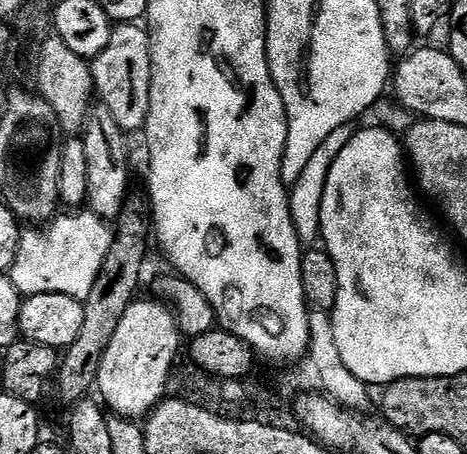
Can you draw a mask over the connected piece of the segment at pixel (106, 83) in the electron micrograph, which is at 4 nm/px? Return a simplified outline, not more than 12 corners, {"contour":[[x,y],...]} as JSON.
{"contour":[[114,26],[92,60],[95,95],[125,133],[151,105],[149,33]]}

